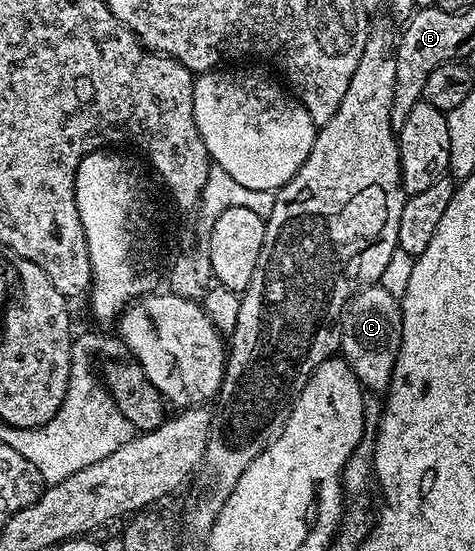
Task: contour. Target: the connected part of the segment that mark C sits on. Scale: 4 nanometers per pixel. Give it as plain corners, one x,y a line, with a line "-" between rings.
380,284
366,285
349,298
339,326
339,353
370,394
381,395
388,390
400,346
400,300
389,295

